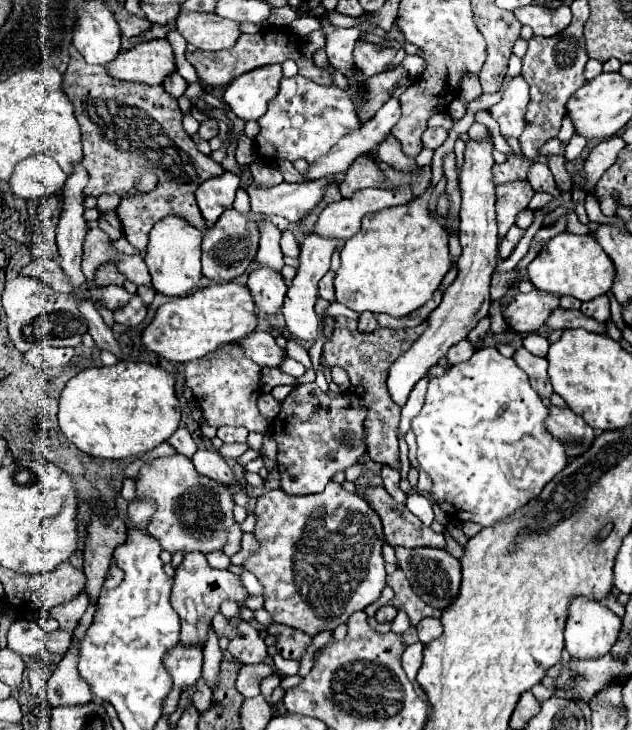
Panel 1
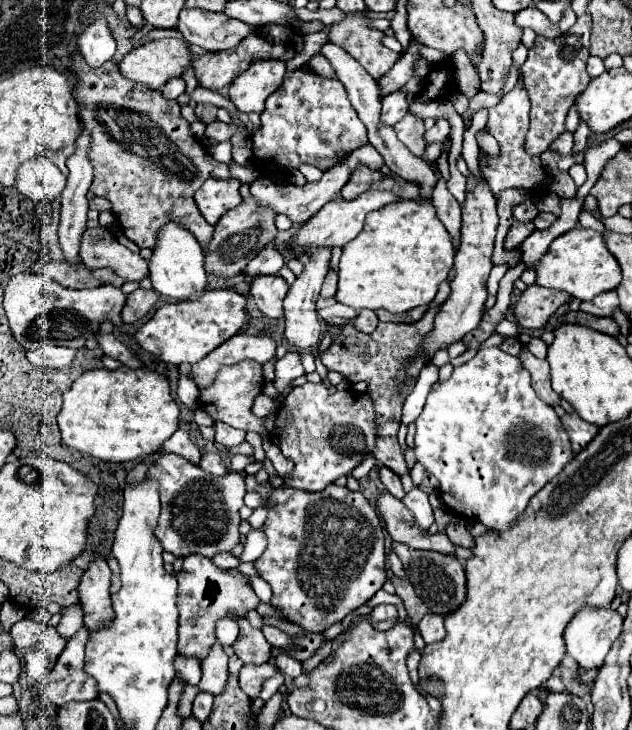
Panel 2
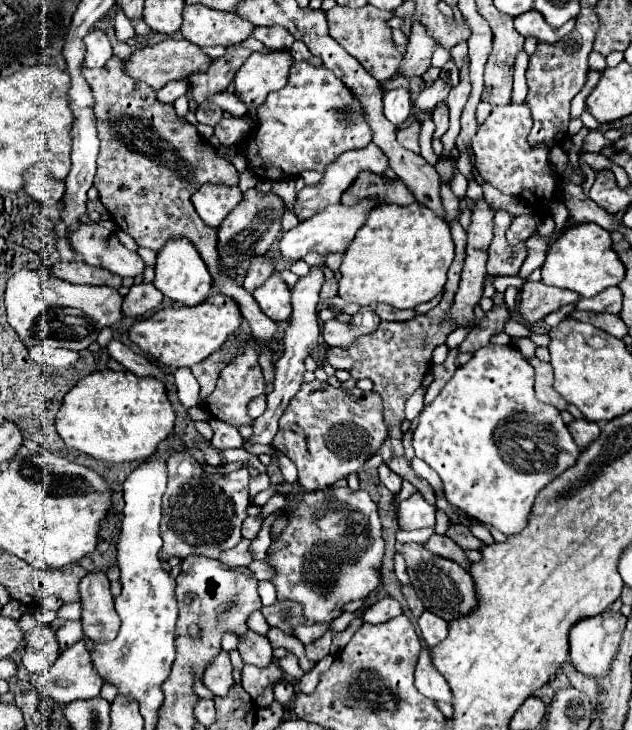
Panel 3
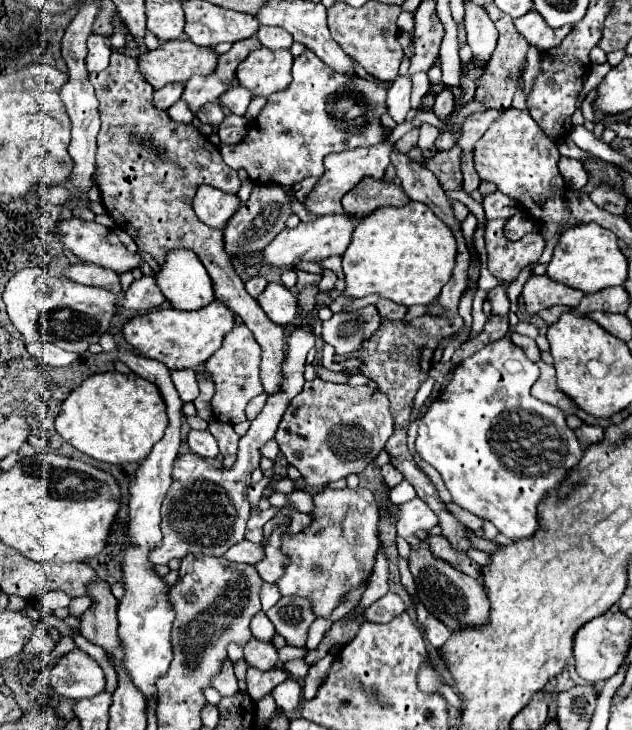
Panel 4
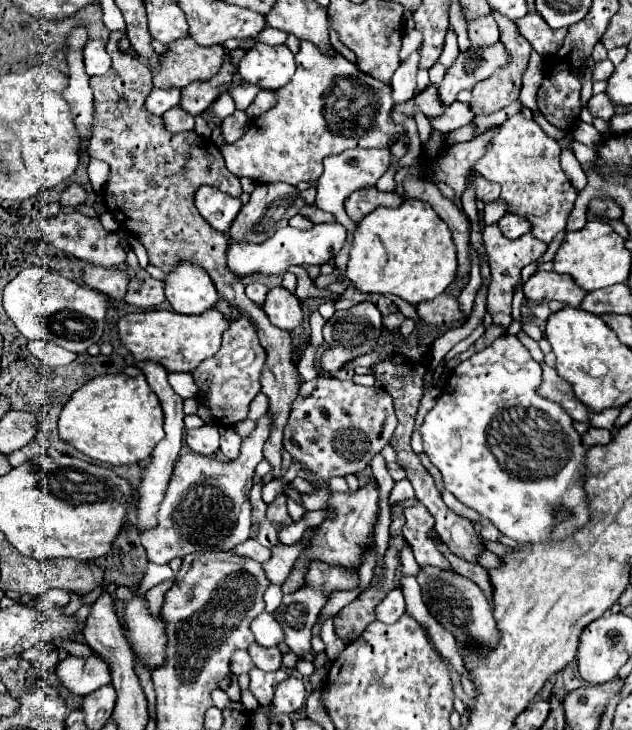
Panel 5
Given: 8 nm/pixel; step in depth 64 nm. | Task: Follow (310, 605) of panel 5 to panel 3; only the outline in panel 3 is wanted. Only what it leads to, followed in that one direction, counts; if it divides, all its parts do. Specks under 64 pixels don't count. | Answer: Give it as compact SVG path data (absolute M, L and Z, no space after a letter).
M274 602L268 608L262 608L262 614L266 616L268 624L282 630L288 636L294 636L294 628L300 624L306 624L306 616L304 616L304 606L298 602Z

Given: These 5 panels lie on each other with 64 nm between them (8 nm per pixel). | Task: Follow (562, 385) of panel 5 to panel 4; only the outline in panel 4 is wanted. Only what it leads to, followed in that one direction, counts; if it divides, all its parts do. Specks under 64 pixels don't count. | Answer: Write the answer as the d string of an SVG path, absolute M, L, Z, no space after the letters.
M538 360L536 362L540 366L540 378L538 382L532 386L532 396L542 400L542 402L548 402L548 404L554 404L554 406L560 406L566 414L576 414L578 412L578 406L568 398L568 394L564 394L558 384L556 384L556 372L554 372L554 366L548 366L546 362Z

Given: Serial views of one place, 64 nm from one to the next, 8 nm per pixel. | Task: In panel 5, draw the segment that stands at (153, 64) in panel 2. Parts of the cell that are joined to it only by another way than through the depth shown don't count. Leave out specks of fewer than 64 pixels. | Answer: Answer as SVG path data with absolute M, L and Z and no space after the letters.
M190 36L176 40L168 46L168 52L160 56L162 68L154 74L154 86L182 90L192 82L206 82L220 70L226 52L222 44L200 46Z

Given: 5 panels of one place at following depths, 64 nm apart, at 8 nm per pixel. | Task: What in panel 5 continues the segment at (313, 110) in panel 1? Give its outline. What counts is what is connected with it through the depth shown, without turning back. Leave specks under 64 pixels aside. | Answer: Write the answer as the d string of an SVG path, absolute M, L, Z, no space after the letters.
M308 40L300 42L296 62L298 68L292 80L276 90L278 104L258 116L240 140L222 148L226 166L236 178L250 178L258 184L288 182L296 186L318 180L326 156L348 148L390 148L406 136L406 128L390 120L394 108L390 84L360 72L342 52L332 48L332 56L328 56L316 44L308 44Z

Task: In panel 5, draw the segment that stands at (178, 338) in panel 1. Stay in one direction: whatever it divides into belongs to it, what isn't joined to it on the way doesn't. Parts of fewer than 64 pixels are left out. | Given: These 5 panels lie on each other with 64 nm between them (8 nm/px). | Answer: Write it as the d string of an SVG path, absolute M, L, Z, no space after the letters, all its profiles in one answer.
M216 308L196 316L186 316L172 310L144 310L126 314L116 326L120 342L136 362L152 360L162 364L168 372L192 372L202 360L212 358L220 348L220 338L226 328L228 318Z

